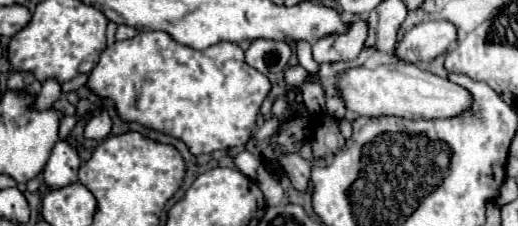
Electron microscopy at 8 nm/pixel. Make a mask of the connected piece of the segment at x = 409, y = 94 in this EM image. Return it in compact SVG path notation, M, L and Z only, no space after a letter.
M381 64L373 70L365 66L353 66L337 76L335 90L345 108L357 116L449 118L467 112L471 106L471 96L463 86L425 72L415 64Z

